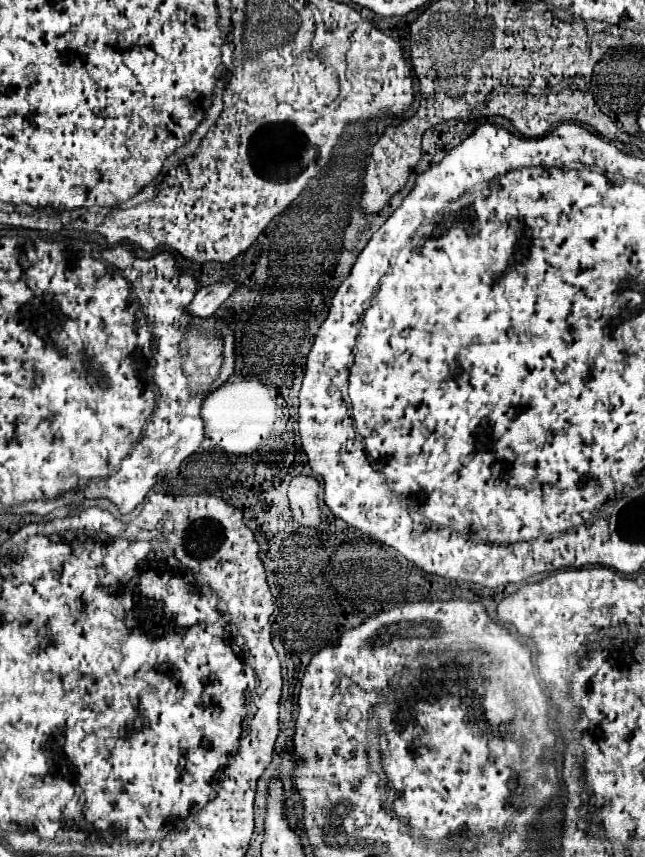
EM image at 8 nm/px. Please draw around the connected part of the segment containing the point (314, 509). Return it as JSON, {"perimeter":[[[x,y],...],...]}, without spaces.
{"perimeter":[[[298,474],[292,476],[288,486],[288,498],[294,518],[304,526],[320,524],[320,508],[318,508],[318,480],[314,476]]]}

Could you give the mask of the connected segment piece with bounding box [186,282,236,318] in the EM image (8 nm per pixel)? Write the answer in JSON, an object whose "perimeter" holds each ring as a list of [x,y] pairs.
{"perimeter":[[[218,282],[214,286],[200,288],[186,312],[194,318],[210,318],[234,290],[236,282]]]}

